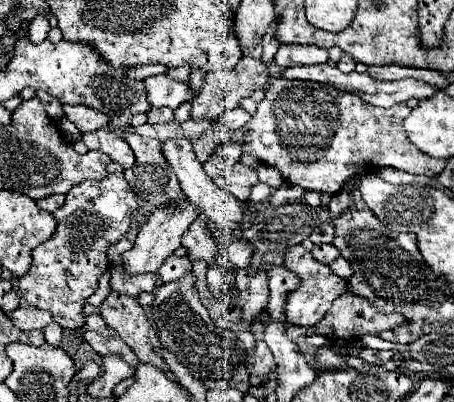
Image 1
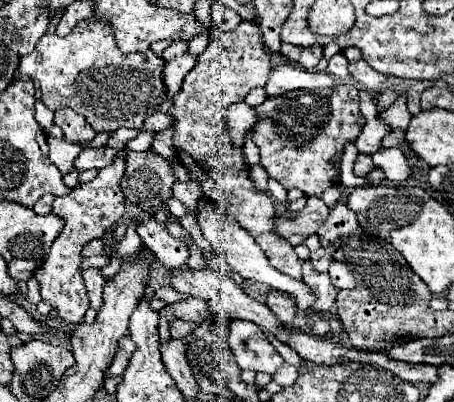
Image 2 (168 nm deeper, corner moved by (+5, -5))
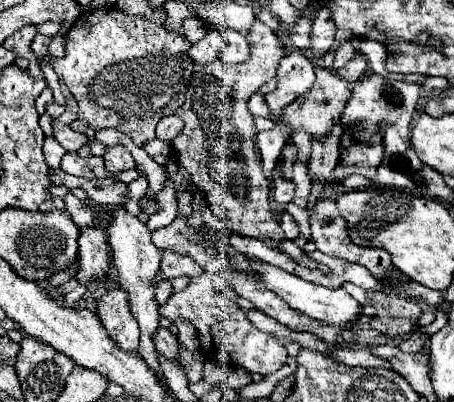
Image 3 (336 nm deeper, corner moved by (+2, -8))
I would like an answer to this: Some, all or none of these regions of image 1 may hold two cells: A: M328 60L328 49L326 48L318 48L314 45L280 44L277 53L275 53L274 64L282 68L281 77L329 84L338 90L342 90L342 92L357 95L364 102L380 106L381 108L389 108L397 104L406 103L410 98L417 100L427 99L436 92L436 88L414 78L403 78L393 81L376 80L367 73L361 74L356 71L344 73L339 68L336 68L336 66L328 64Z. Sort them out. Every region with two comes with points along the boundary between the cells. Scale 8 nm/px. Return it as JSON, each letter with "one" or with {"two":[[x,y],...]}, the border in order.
{"A":{"two":[[326,62],[292,66],[283,70]]}}

